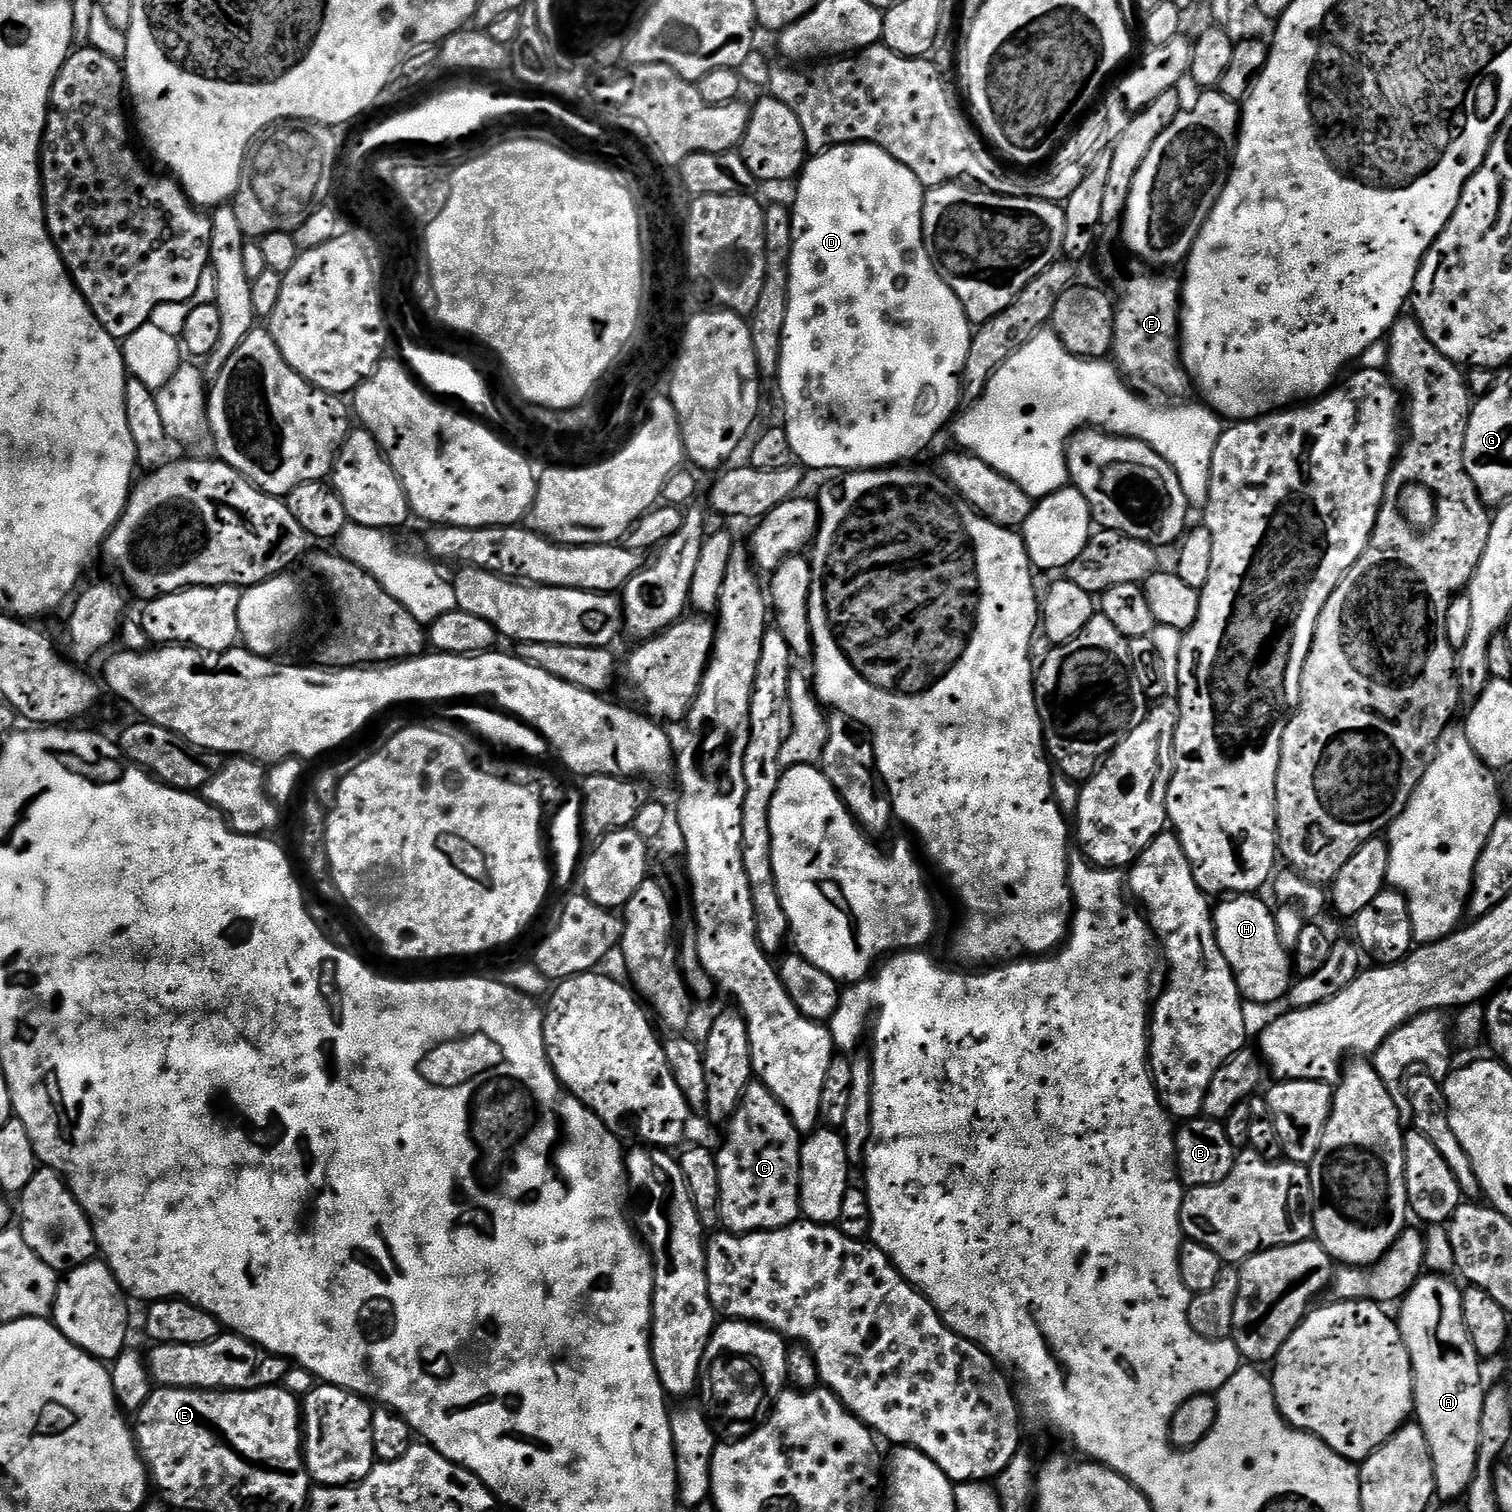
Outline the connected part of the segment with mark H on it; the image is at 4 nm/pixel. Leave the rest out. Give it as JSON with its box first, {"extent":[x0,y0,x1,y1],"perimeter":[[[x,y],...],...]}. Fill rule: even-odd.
{"extent":[1214,894,1294,1004],"perimeter":[[[1236,894],[1221,899],[1214,908],[1216,941],[1245,1001],[1272,1004],[1275,1000],[1283,1001],[1287,997],[1288,990],[1294,983],[1294,965],[1289,949],[1284,948],[1278,938],[1273,909],[1268,909],[1260,898],[1256,894]]]}

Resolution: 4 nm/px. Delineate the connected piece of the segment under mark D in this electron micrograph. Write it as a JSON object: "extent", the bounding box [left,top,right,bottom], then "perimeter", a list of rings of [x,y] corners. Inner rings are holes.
{"extent":[778,144,974,472],"perimeter":[[[838,144],[826,152],[813,155],[805,163],[798,183],[796,205],[793,203],[790,211],[792,231],[799,235],[792,241],[786,326],[782,334],[778,373],[780,400],[784,403],[785,421],[783,420],[782,427],[786,430],[786,438],[790,438],[790,450],[797,461],[801,460],[799,463],[805,469],[817,468],[820,472],[828,472],[831,468],[885,468],[911,461],[908,459],[918,455],[939,434],[940,427],[944,423],[945,427],[957,415],[961,407],[960,375],[966,366],[966,354],[970,354],[974,331],[962,302],[958,302],[958,294],[954,294],[954,290],[946,286],[924,245],[922,210],[926,190],[918,182],[918,178],[914,178],[914,174],[910,174],[910,170],[902,166],[902,162],[873,144]]]}

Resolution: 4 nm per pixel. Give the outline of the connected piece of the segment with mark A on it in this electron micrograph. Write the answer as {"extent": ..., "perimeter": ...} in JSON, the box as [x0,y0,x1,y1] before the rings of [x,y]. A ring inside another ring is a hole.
{"extent":[1398,1274,1486,1501],"perimeter":[[[1424,1274],[1399,1301],[1398,1323],[1406,1354],[1410,1354],[1414,1378],[1414,1420],[1426,1434],[1430,1446],[1430,1458],[1434,1462],[1434,1482],[1437,1497],[1442,1501],[1467,1497],[1470,1482],[1478,1464],[1478,1446],[1482,1438],[1482,1402],[1486,1383],[1480,1377],[1482,1358],[1470,1342],[1466,1322],[1462,1318],[1461,1289],[1444,1274]]]}

